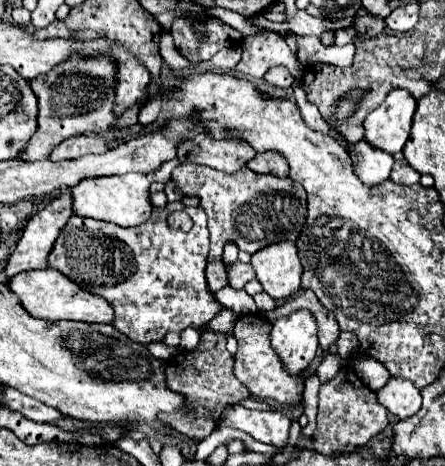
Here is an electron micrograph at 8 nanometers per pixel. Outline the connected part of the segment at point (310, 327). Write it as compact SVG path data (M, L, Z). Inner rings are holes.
M305 309L275 321L271 329L271 347L291 375L303 375L313 363L319 339L317 323Z

